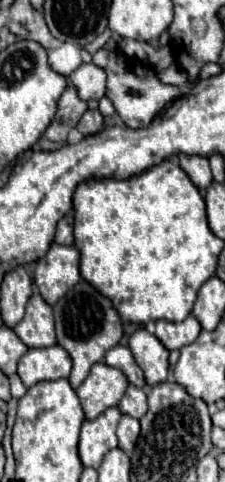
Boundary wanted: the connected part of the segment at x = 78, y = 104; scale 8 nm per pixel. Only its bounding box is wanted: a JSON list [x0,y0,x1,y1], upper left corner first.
[44,84,86,142]

